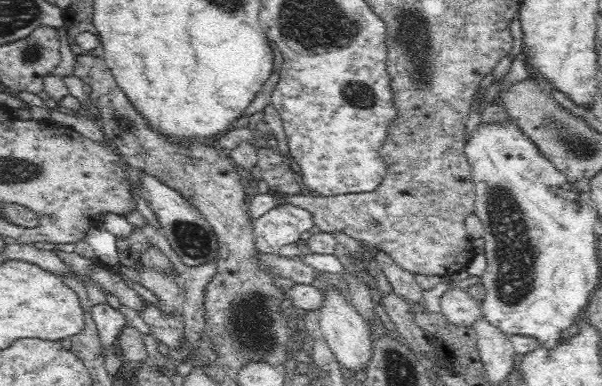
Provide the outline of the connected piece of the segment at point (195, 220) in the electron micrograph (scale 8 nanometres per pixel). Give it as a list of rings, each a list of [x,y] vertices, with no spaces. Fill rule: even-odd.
[[[139,172],[139,174],[139,180],[142,182],[142,194],[157,217],[160,232],[167,238],[172,249],[178,253],[181,261],[188,267],[212,263],[219,255],[218,240],[204,214],[182,197],[180,192],[164,184],[162,178],[159,178],[157,174],[148,172]]]

